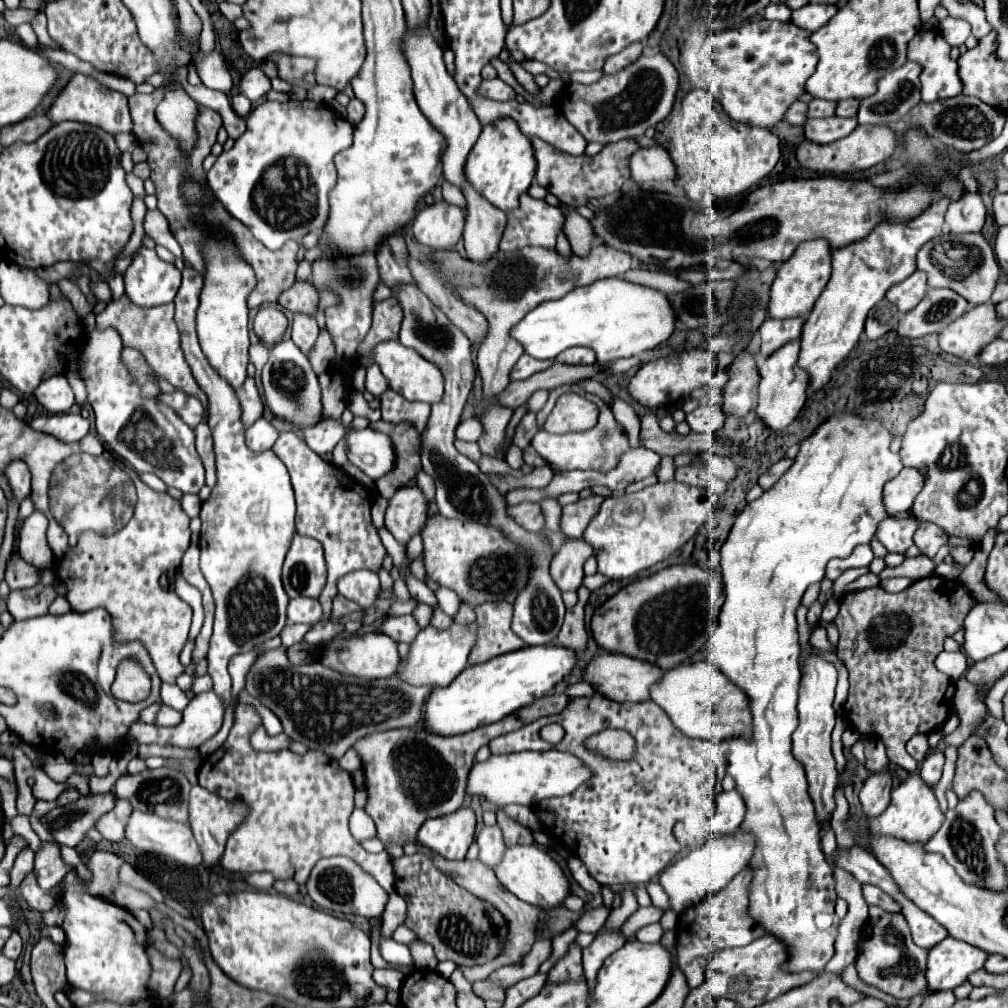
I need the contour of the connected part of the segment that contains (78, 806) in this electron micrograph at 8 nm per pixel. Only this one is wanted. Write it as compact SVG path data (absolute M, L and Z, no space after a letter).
M89 793L81 795L79 801L65 805L63 815L49 815L41 823L51 831L51 835L69 847L77 847L87 831L95 829L101 815L115 807L115 795L109 793Z

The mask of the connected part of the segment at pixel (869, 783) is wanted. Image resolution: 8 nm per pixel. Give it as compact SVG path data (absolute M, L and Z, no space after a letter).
M881 771L881 773L869 775L863 789L859 791L863 813L867 817L877 817L879 813L883 813L883 809L887 809L889 795L891 795L891 773Z

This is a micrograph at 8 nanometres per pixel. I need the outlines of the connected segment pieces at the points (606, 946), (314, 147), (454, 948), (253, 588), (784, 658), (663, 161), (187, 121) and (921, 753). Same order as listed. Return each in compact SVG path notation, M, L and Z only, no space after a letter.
M619 931L615 933L597 933L595 941L583 949L583 971L585 971L585 979L589 983L589 989L595 985L595 977L597 971L601 969L603 961L615 953L621 945L625 943L625 939L621 937Z
M305 99L303 103L265 101L249 113L247 131L235 141L233 149L223 151L217 157L215 165L207 173L207 181L223 207L247 225L257 241L261 241L267 249L277 251L285 245L285 241L299 241L303 235L325 227L329 217L329 191L337 181L333 157L335 153L351 147L351 141L353 125L345 117L335 115L325 103L315 103L311 99Z
M403 855L399 859L391 857L395 873L395 891L407 903L405 925L427 941L435 949L437 961L455 961L459 967L485 965L503 953L503 941L507 937L507 919L499 913L495 905L467 893L459 887L447 873L441 873L435 863L423 855Z
M183 269L183 283L175 297L175 321L181 333L181 347L185 359L191 367L191 373L199 385L199 389L207 395L207 425L213 431L213 453L217 465L217 485L211 491L209 499L201 505L201 571L213 591L215 599L215 625L211 637L211 655L207 653L207 673L213 679L213 691L229 705L231 701L231 677L227 673L227 663L233 655L245 653L257 643L269 641L281 633L285 627L285 609L287 609L287 593L281 585L281 567L285 553L291 545L291 537L295 535L295 497L289 481L287 467L279 461L273 451L255 453L245 445L243 439L243 423L241 423L241 405L233 389L221 379L213 367L207 363L195 329L195 315L199 307L199 295L203 289L203 275L193 269Z
M835 413L829 419L825 419L815 431L813 435L805 437L799 443L799 453L791 465L791 469L769 489L765 491L759 499L751 501L735 519L733 529L727 537L727 541L721 547L721 573L723 573L723 581L725 581L725 603L719 615L719 625L715 627L713 635L711 635L711 649L713 655L707 655L719 669L721 673L735 683L739 689L743 689L749 699L751 699L751 713L753 713L753 739L745 739L745 737L733 737L721 743L721 753L725 757L725 771L735 779L737 783L737 791L743 793L743 799L747 803L747 815L743 821L743 827L749 829L755 837L757 837L757 847L751 859L751 867L755 867L755 879L751 883L751 903L749 903L749 911L751 915L767 929L767 933L773 933L777 937L781 937L787 945L789 945L789 959L783 965L783 969L797 973L797 971L805 971L805 969L813 969L813 971L823 971L827 961L833 957L835 953L835 937L837 937L837 927L839 927L839 917L835 915L835 901L837 901L837 893L835 893L835 881L833 881L833 871L831 865L825 861L825 855L821 851L821 841L819 841L819 823L813 811L813 803L807 795L807 781L805 781L805 771L801 767L799 761L795 761L795 757L791 755L791 735L797 729L797 691L799 691L799 679L801 679L801 671L797 665L797 657L799 657L799 643L797 643L797 621L795 621L795 611L801 603L803 593L807 591L809 585L813 583L821 583L825 577L825 567L829 563L829 559L833 557L847 557L855 545L859 543L869 543L873 539L873 533L879 525L879 521L883 521L887 517L885 507L881 505L881 495L883 495L883 485L887 479L883 477L869 477L865 481L861 481L861 475L897 475L903 469L903 463L899 461L897 453L891 453L891 433L885 429L885 425L881 421L871 421L871 419L861 419L855 417L853 413Z
M659 145L637 149L629 159L629 169L631 177L641 185L649 181L675 179L675 165L669 153Z
M165 83L167 93L163 103L157 107L157 119L159 123L181 141L183 149L191 149L195 143L195 113L197 103L185 93L181 85Z
M923 733L911 737L911 741L907 743L907 753L909 753L915 761L921 763L921 761L927 757L927 753L929 753L929 737L923 735Z

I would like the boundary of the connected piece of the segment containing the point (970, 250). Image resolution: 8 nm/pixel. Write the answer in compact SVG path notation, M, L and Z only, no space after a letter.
M965 233L965 235L939 235L931 239L927 245L923 245L917 253L917 269L927 273L927 285L929 287L947 287L957 291L961 297L969 301L971 307L987 303L991 299L991 293L995 289L995 283L999 279L999 263L995 261L995 253L991 253L991 243L985 239L983 233Z

